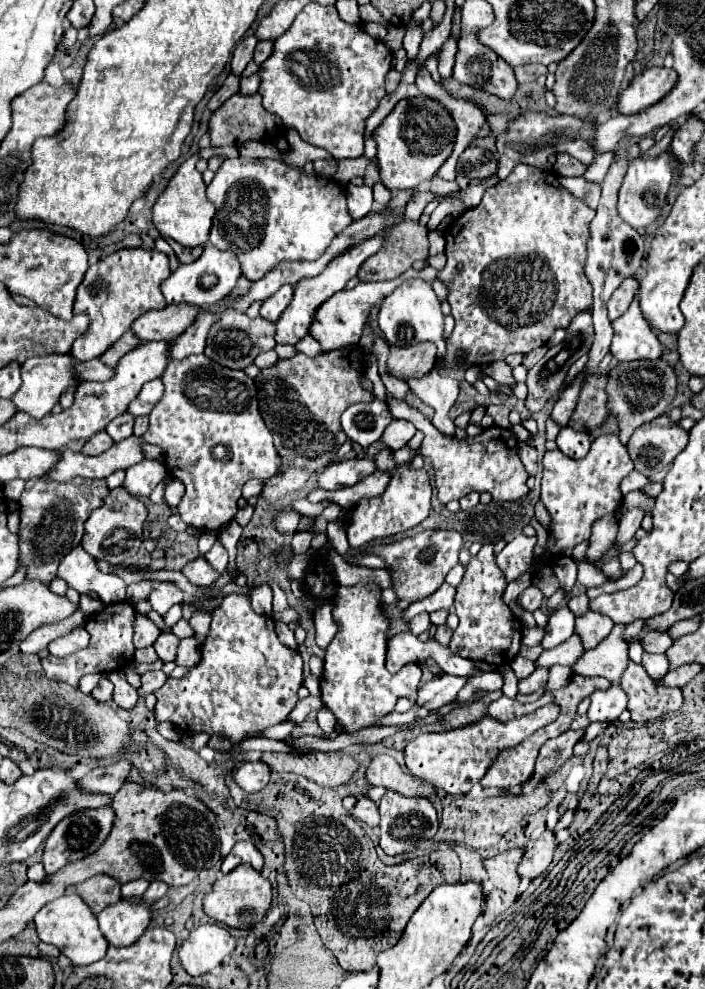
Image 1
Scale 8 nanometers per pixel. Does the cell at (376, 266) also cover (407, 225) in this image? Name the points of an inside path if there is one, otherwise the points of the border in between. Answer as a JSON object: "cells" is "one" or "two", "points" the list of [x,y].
{"cells":"one","points":[[396,246]]}

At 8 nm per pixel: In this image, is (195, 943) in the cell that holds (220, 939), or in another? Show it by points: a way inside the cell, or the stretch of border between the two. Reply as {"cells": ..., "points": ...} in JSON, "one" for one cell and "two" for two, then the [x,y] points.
{"cells":"one","points":[[208,940]]}

